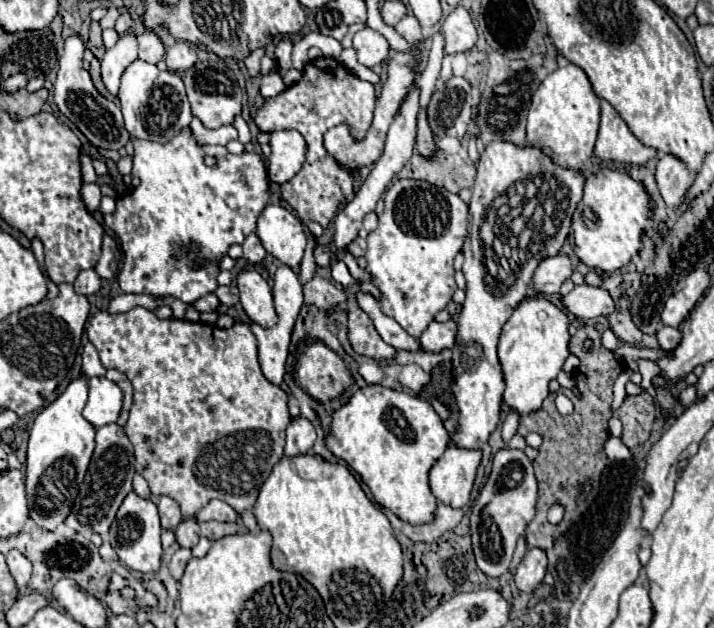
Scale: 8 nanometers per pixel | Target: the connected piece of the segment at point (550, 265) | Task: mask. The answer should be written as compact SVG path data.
M557 254L557 256L545 258L537 266L535 276L533 276L533 288L535 288L535 292L539 292L543 296L559 294L561 284L571 278L573 270L575 270L573 262L565 254Z

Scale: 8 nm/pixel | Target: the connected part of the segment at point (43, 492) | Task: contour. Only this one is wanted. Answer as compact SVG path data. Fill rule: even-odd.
M77 376L69 382L65 392L45 406L33 420L29 430L29 448L27 448L27 498L29 498L29 516L37 526L55 530L71 512L73 500L79 492L91 454L95 450L95 426L83 418L83 406L87 404L87 376Z

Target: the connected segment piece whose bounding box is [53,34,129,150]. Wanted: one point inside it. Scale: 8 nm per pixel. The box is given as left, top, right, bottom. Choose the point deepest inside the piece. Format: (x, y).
(101, 121)

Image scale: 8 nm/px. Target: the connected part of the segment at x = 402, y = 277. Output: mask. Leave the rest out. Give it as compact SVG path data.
M397 180L393 182L385 196L385 210L379 216L379 224L373 232L367 236L367 272L373 274L373 284L383 292L381 298L381 310L395 318L411 336L419 336L427 324L435 318L439 310L447 306L447 302L453 298L453 292L457 290L457 284L453 280L453 260L461 252L463 240L467 236L467 204L457 196L443 188L437 188L423 180Z

